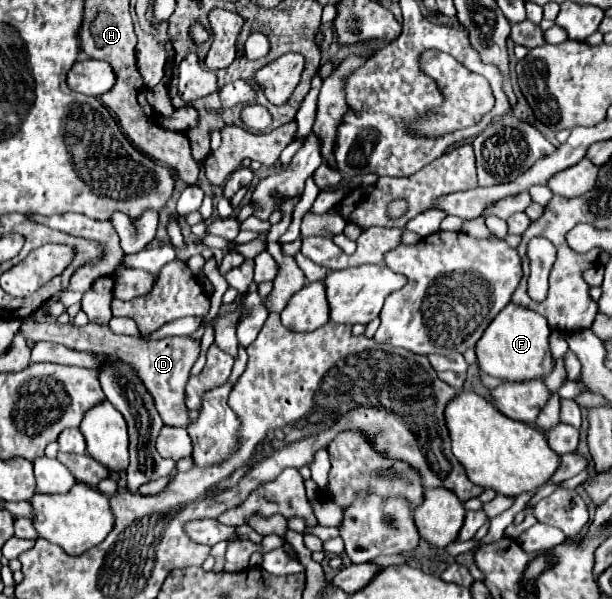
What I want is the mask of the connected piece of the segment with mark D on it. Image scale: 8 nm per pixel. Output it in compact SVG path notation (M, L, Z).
M26 319L22 321L20 329L26 335L26 341L30 345L38 341L52 341L76 351L88 351L94 355L118 355L120 359L126 359L132 367L136 367L148 391L154 395L154 401L158 403L158 411L162 415L164 425L186 427L190 423L188 407L184 403L186 399L184 389L190 379L190 369L198 359L200 341L194 341L190 337L164 337L156 341L144 341L140 337L112 333L108 325L98 325L94 321L88 321L88 325L84 327L76 327L74 323L32 323L30 319Z

